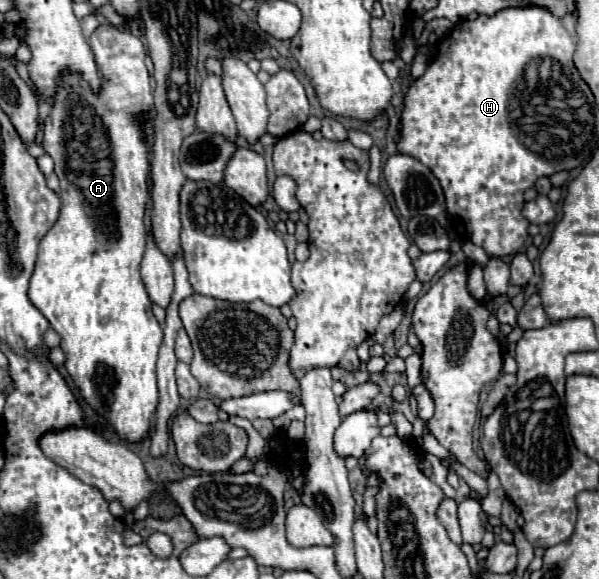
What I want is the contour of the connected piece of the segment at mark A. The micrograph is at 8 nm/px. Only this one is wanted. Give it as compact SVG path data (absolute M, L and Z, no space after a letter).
M101 24L89 38L89 46L93 50L99 74L101 74L101 88L99 94L95 94L95 90L87 90L87 82L83 82L83 78L79 78L79 74L67 74L67 78L63 78L63 82L59 82L59 90L55 90L55 106L51 106L49 116L45 118L45 126L43 126L43 150L45 154L49 154L55 162L55 174L59 176L61 182L61 212L59 218L55 222L55 226L43 236L41 244L39 244L39 256L35 262L35 272L31 276L31 286L29 286L29 298L33 302L33 306L37 306L43 316L49 320L51 328L61 336L61 348L67 354L67 362L65 368L71 374L71 378L75 380L75 384L79 386L83 398L89 402L91 408L95 408L95 412L99 416L105 416L111 426L117 430L117 434L129 442L137 442L141 440L147 430L149 430L149 422L151 416L157 408L157 400L159 400L159 390L157 390L157 356L159 356L159 348L163 344L163 330L159 326L159 322L155 320L153 312L151 312L151 300L147 296L145 284L141 280L139 274L139 266L147 248L147 226L143 222L145 218L145 206L149 200L149 186L147 186L147 174L149 174L149 152L151 146L147 142L147 134L143 130L143 124L147 120L155 118L155 108L153 108L153 90L149 86L149 74L145 68L145 48L141 44L141 40L137 36L133 36L131 32L123 30L123 28L115 28L111 24Z

